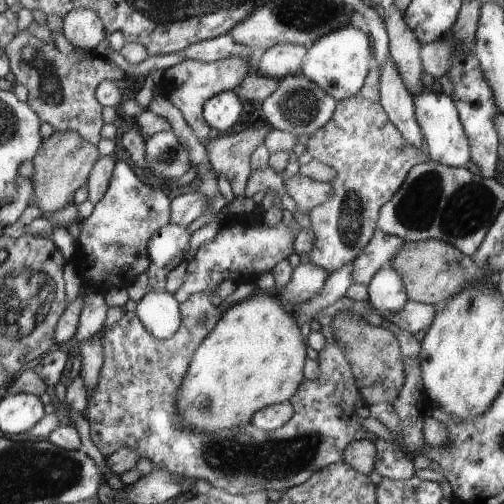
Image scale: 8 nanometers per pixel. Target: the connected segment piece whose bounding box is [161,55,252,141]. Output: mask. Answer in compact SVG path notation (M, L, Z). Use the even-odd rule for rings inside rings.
M237 55L207 63L195 59L184 59L180 64L164 70L162 81L162 94L182 114L184 121L196 134L200 141L209 139L211 126L207 124L203 116L203 107L208 100L225 91L234 91L252 72L252 66L248 59Z

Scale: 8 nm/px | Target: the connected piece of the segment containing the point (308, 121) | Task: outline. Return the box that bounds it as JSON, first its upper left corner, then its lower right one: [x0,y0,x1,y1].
[262,76,337,137]

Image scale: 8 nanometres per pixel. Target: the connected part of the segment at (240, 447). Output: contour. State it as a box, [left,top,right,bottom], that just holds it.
[86,292,432,494]

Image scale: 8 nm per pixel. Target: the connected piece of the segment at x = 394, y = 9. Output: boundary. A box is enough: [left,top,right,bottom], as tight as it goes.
[386,4,426,98]

